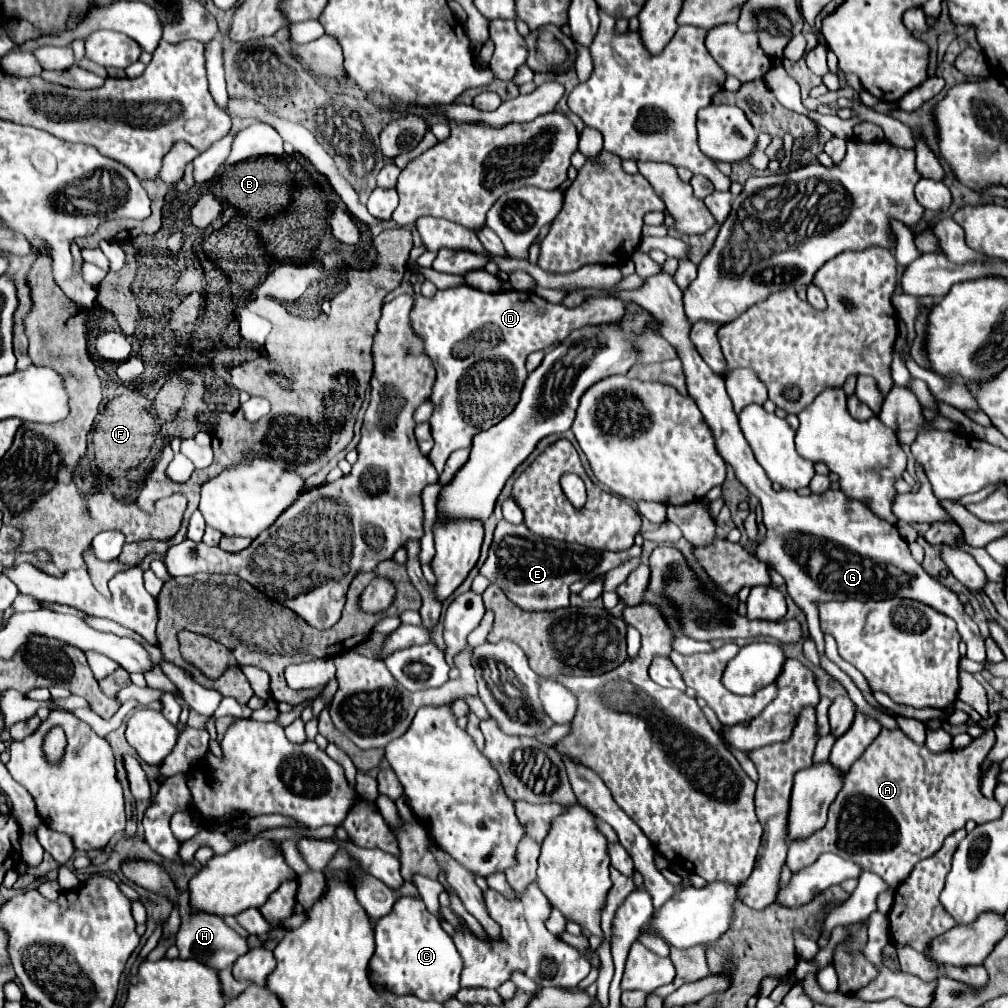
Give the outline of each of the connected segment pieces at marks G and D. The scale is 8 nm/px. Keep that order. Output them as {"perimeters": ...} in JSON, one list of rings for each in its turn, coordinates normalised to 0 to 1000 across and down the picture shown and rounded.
{"perimeters":[[[[655,269],[647,275],[641,275],[637,285],[629,289],[615,291],[617,299],[629,299],[639,305],[647,314],[657,322],[657,334],[673,346],[673,354],[679,362],[683,392],[690,398],[696,408],[700,420],[704,422],[710,443],[720,459],[724,459],[730,467],[730,473],[742,483],[746,491],[754,495],[758,507],[758,521],[762,525],[760,535],[752,539],[750,553],[766,559],[770,566],[780,574],[782,588],[788,598],[798,606],[804,632],[808,632],[812,646],[817,646],[815,624],[812,618],[812,596],[875,596],[881,592],[907,594],[913,598],[921,598],[931,608],[948,616],[948,624],[952,634],[958,638],[958,652],[964,656],[976,656],[976,634],[972,632],[970,620],[958,610],[950,588],[946,588],[937,578],[925,574],[913,559],[909,559],[903,551],[899,535],[891,529],[891,523],[869,513],[857,499],[841,497],[835,487],[819,487],[813,491],[796,493],[790,487],[768,487],[764,475],[758,465],[748,455],[748,449],[738,438],[734,430],[732,414],[726,408],[726,398],[720,390],[718,376],[710,372],[692,352],[690,344],[683,336],[685,320],[677,307],[677,289],[669,281],[669,275]]],[[[454,283],[440,289],[435,289],[429,297],[419,293],[411,295],[411,309],[409,309],[409,324],[421,336],[421,344],[425,354],[429,356],[435,376],[431,380],[429,398],[433,400],[433,408],[427,414],[431,445],[427,447],[427,457],[433,461],[433,467],[438,469],[442,455],[448,447],[460,445],[468,439],[468,434],[476,428],[486,426],[488,422],[496,420],[508,406],[512,398],[516,398],[516,390],[520,384],[520,374],[524,374],[520,360],[528,348],[538,348],[552,338],[560,338],[565,328],[575,326],[579,322],[597,322],[607,320],[619,314],[619,301],[615,297],[605,295],[587,295],[587,299],[579,299],[569,307],[562,307],[560,303],[544,301],[536,297],[528,289],[494,289],[494,291],[480,291],[466,283]]]]}

